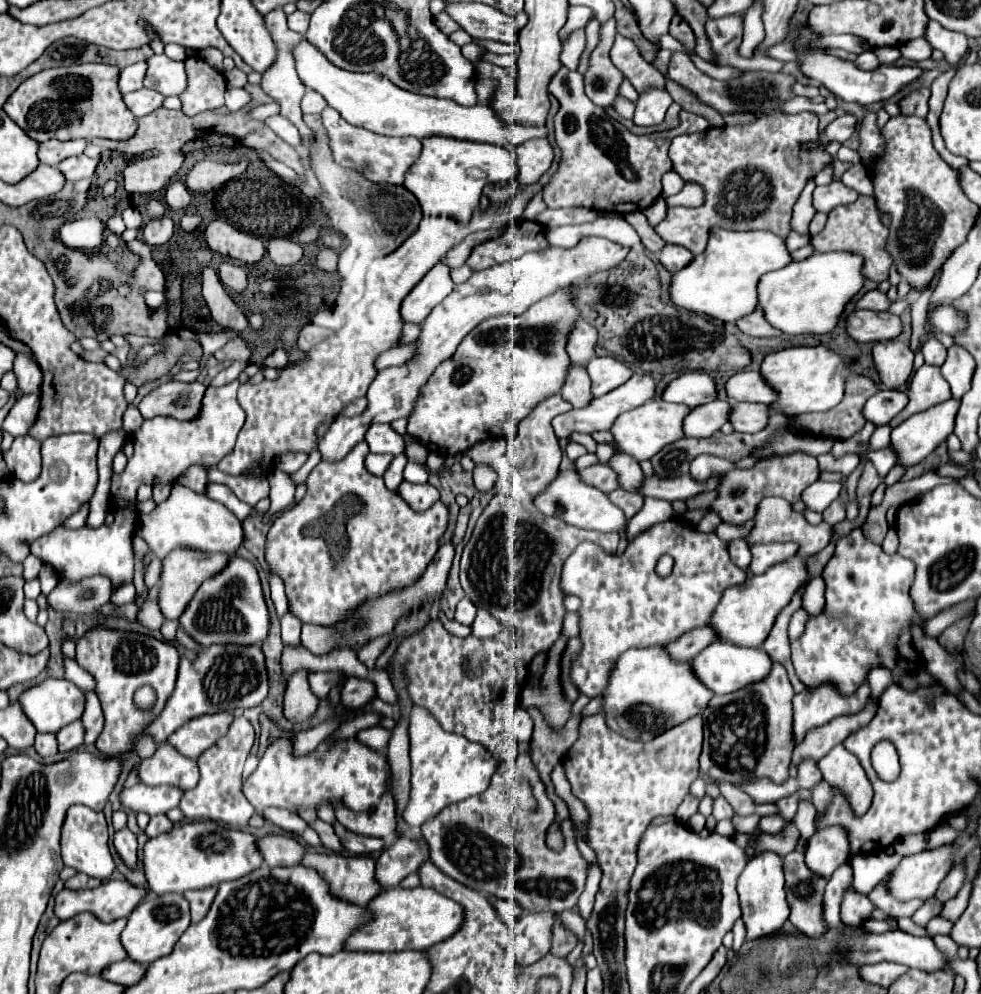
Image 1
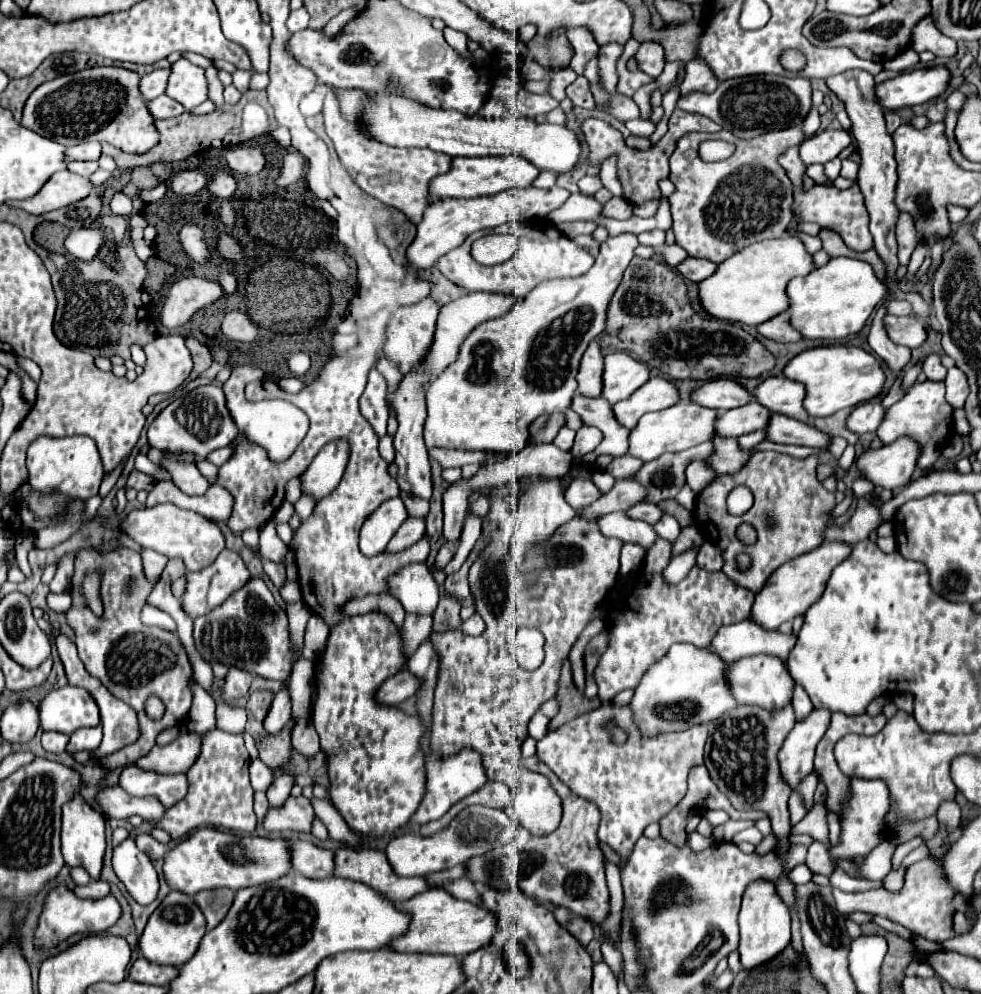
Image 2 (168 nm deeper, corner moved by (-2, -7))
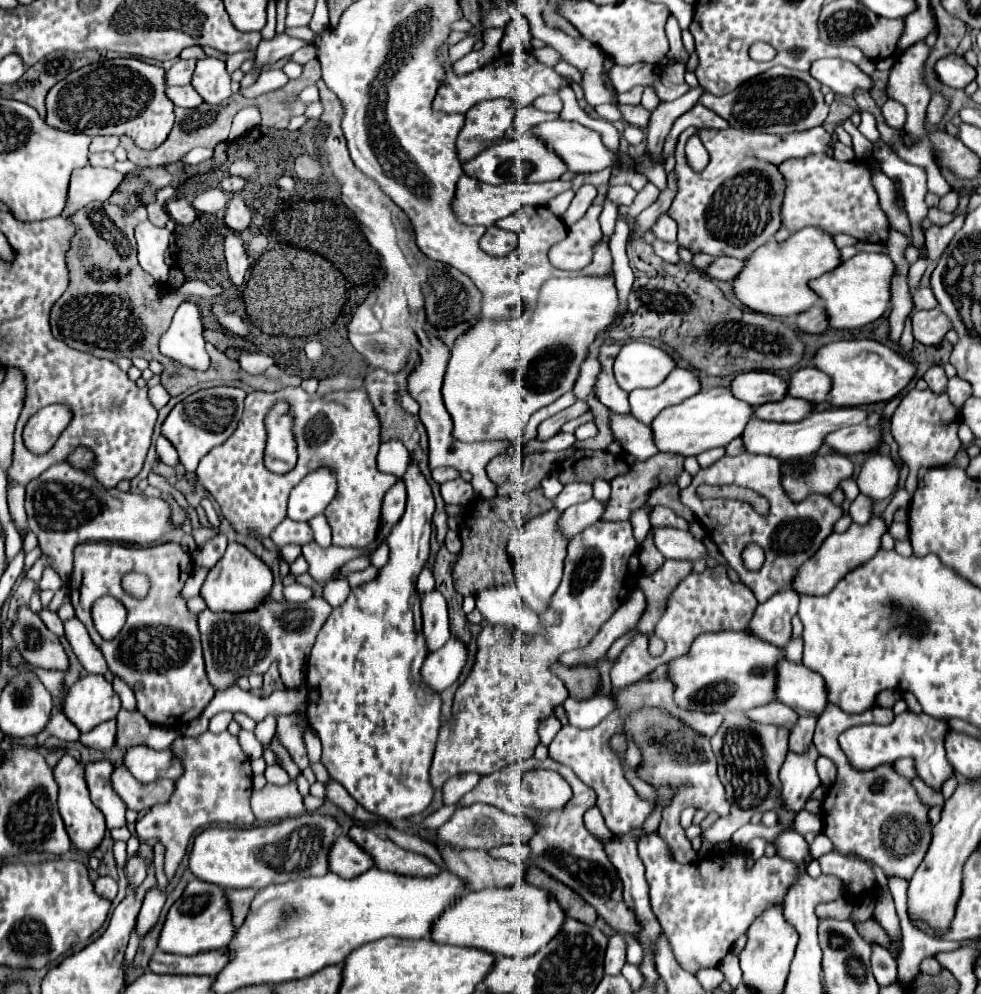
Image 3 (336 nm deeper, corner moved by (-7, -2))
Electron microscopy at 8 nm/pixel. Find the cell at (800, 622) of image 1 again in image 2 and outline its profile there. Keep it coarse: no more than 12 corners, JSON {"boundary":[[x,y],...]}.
{"boundary":[[751,621],[721,627],[709,651],[725,663],[761,653],[785,659],[793,633]]}

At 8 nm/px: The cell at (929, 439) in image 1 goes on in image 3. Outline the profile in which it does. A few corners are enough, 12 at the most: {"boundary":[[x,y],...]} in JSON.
{"boundary":[[868,454],[860,494],[880,502],[896,492],[900,470],[890,456]]}

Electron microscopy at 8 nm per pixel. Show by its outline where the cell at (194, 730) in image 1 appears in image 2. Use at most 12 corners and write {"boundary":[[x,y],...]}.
{"boundary":[[185,731],[153,747],[139,767],[187,773],[205,733]]}

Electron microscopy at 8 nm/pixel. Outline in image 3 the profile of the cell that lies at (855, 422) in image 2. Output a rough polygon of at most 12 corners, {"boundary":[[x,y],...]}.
{"boundary":[[862,408],[812,412],[796,424],[752,418],[746,452],[814,456],[824,438],[862,424]]}

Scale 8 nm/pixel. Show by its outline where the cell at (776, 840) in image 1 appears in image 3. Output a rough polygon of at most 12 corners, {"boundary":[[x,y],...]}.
{"boundary":[[642,838],[652,912],[678,964],[718,966],[798,876],[778,854],[678,864]]}

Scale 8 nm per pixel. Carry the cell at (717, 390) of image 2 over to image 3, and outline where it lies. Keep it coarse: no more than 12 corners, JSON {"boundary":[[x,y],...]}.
{"boundary":[[746,372],[732,380],[736,398],[762,406],[788,392],[788,378]]}

